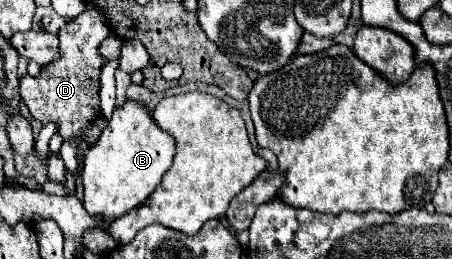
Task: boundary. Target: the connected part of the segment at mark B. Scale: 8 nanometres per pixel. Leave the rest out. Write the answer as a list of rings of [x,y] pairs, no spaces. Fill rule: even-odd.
[[[125,100],[125,104],[121,106],[121,108],[115,108],[113,110],[113,114],[111,114],[111,118],[107,120],[107,126],[105,126],[105,130],[101,132],[101,136],[99,136],[99,140],[89,148],[89,152],[85,154],[85,160],[83,160],[83,170],[81,170],[81,180],[83,180],[83,188],[85,188],[85,196],[83,196],[83,206],[85,206],[85,210],[89,212],[89,214],[103,214],[105,216],[105,224],[103,224],[103,228],[107,226],[107,222],[111,222],[113,218],[117,218],[117,216],[123,216],[123,214],[127,214],[131,208],[135,208],[135,206],[139,206],[139,204],[143,204],[145,202],[145,198],[157,188],[157,184],[161,182],[161,176],[167,172],[167,168],[173,164],[173,156],[175,156],[175,138],[173,136],[169,136],[169,132],[165,132],[163,128],[159,128],[157,124],[155,124],[155,120],[153,120],[153,116],[151,116],[151,112],[149,112],[149,108],[145,106],[145,104],[141,104],[141,102],[137,102],[137,100]]]

